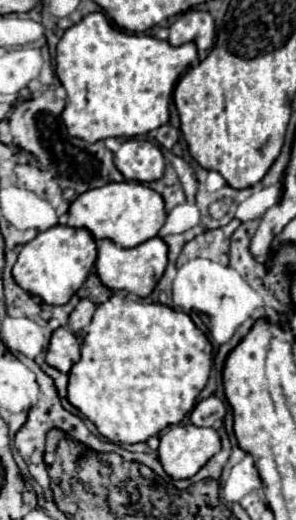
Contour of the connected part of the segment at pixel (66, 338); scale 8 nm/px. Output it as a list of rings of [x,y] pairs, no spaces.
[[[58,327],[52,337],[46,351],[46,363],[54,369],[68,373],[70,367],[80,359],[80,343],[74,337],[74,333],[68,327]]]

